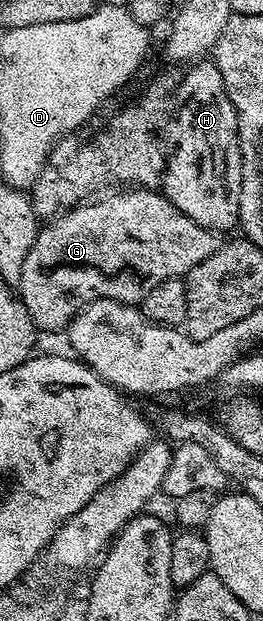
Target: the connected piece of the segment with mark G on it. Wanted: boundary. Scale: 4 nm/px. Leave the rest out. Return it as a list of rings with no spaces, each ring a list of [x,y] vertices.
[[[118,189],[83,201],[54,216],[38,231],[35,243],[24,257],[23,267],[16,276],[16,294],[39,332],[65,332],[79,311],[89,303],[98,299],[115,299],[131,305],[141,304],[153,287],[186,276],[193,267],[200,265],[200,261],[212,257],[219,246],[219,232],[196,225],[196,221],[180,213],[180,209],[176,209],[161,190]]]

